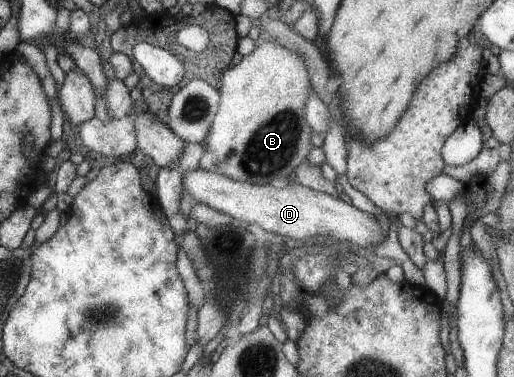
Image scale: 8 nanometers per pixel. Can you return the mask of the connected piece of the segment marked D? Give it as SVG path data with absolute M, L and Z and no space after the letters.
M198 168L184 173L181 177L181 188L187 191L194 201L203 203L216 211L221 211L235 220L242 220L249 224L256 223L264 231L278 233L278 235L284 235L284 237L292 239L305 240L307 237L314 237L314 235L324 235L330 240L348 241L348 243L358 245L358 247L374 249L386 237L386 235L380 234L380 225L375 215L361 211L351 203L346 203L336 196L331 196L296 183L251 184L230 179L217 172Z

